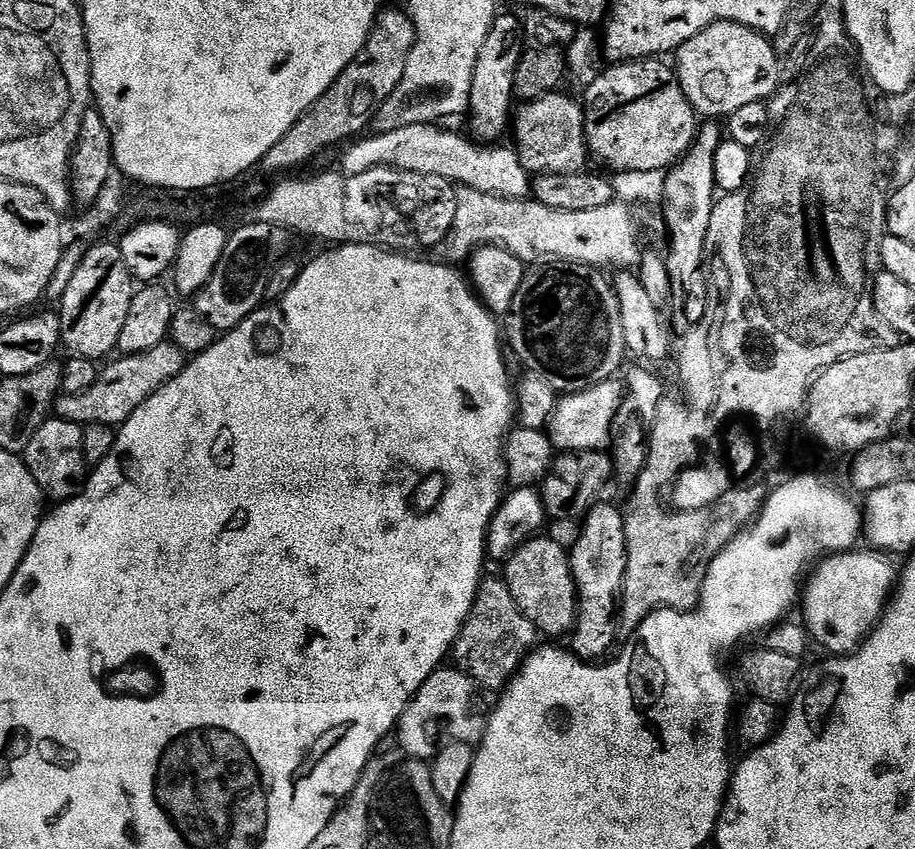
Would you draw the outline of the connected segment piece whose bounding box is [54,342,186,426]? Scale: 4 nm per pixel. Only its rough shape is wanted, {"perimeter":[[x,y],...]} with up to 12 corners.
{"perimeter":[[171,342],[121,355],[55,415],[125,424],[186,367]]}

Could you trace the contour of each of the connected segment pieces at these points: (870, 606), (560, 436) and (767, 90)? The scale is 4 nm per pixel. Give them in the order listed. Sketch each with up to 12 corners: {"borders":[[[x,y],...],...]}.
{"borders":[[[825,556],[802,584],[803,623],[855,652],[898,580],[886,557]],[[613,378],[556,401],[561,453],[609,447],[626,391]],[[714,22],[674,53],[704,118],[771,101],[782,57],[769,37]]]}

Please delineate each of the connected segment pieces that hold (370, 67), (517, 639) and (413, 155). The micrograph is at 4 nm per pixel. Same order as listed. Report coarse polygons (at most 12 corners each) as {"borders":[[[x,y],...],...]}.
{"borders":[[[377,15],[350,66],[264,156],[288,174],[371,125],[416,31]],[[481,579],[454,664],[504,690],[538,633],[503,579]],[[439,123],[368,134],[342,171],[438,174],[522,200],[530,173],[515,147],[481,146]]]}

